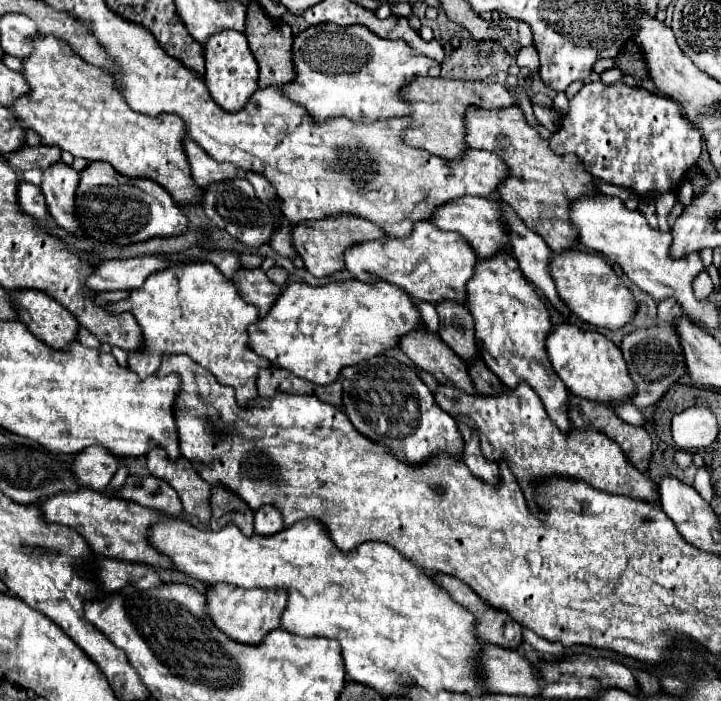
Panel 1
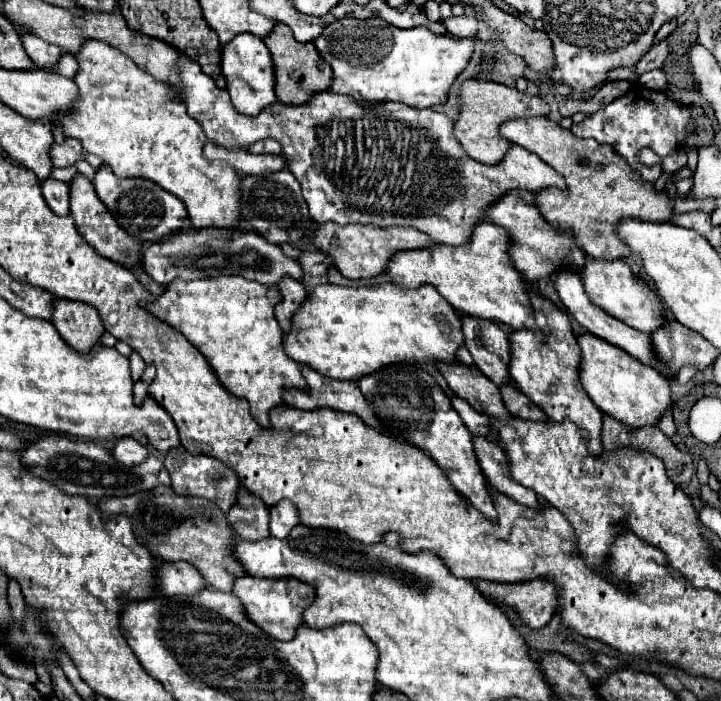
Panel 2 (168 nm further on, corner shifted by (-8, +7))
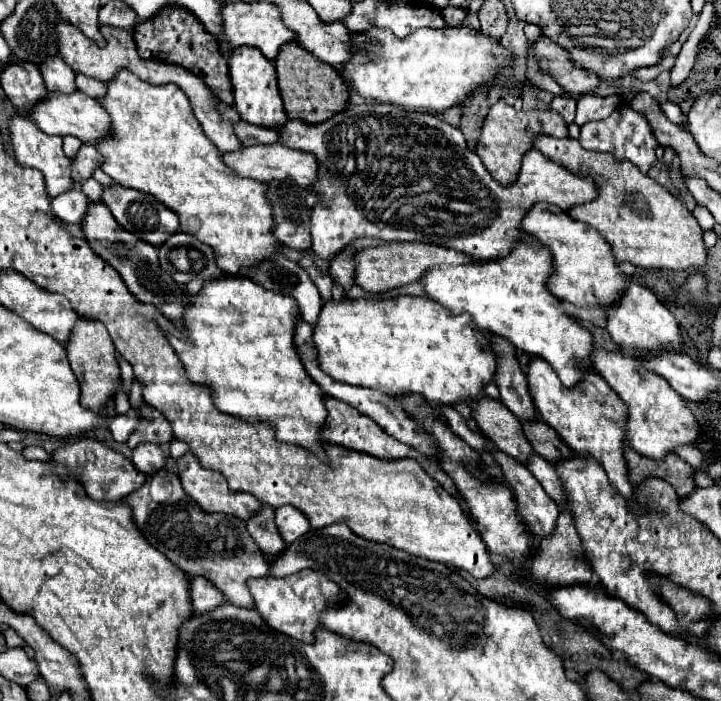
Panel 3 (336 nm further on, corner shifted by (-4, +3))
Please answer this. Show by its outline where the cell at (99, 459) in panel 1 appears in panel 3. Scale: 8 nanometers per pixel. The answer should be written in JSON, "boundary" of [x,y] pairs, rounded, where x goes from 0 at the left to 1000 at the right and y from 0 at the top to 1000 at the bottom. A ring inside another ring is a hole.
{"boundary":[[[196,633],[184,642],[187,668],[204,679],[223,670],[229,665],[229,659],[232,659],[232,653],[226,650],[226,642],[218,633]]]}

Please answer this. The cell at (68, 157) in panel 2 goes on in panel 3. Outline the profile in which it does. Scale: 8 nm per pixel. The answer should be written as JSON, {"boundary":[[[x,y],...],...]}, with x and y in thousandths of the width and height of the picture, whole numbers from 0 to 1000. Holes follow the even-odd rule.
{"boundary":[[[115,205],[110,220],[101,225],[98,231],[98,245],[101,245],[101,257],[121,257],[129,251],[132,240],[137,240],[137,234],[143,231],[143,223],[137,220],[137,214],[129,205]]]}

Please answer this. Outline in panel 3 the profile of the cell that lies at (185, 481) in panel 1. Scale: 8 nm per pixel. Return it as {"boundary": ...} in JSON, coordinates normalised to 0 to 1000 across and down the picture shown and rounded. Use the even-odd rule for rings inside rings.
{"boundary":[[[259,645],[254,653],[248,653],[248,682],[251,682],[254,699],[259,702],[259,708],[270,710],[270,716],[276,716],[276,722],[282,722],[282,728],[287,728],[290,733],[307,730],[307,733],[320,733],[320,736],[329,736],[334,742],[343,742],[365,725],[365,719],[354,708],[340,705],[340,702],[320,702],[309,676],[290,670],[290,668],[282,668],[276,662],[273,650],[265,645]]]}

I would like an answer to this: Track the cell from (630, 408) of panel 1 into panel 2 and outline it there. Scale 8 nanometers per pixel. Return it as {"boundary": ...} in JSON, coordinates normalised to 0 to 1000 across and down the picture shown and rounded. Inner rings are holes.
{"boundary":[[[925,585],[922,591],[914,593],[911,611],[914,611],[920,619],[925,619],[925,622],[933,622],[933,619],[936,619],[936,605],[933,605],[933,591],[931,591],[931,585]]]}

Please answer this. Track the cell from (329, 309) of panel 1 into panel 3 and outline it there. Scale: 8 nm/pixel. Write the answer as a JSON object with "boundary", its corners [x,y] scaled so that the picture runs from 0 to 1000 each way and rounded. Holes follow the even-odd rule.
{"boundary":[[[578,422],[551,425],[501,425],[454,431],[442,448],[442,459],[434,468],[434,482],[442,499],[442,522],[459,539],[487,551],[503,551],[531,556],[537,565],[581,562],[589,573],[606,579],[628,579],[634,573],[650,573],[664,565],[670,551],[684,545],[689,514],[675,476],[653,459],[650,448],[626,448],[614,442],[603,428]]]}

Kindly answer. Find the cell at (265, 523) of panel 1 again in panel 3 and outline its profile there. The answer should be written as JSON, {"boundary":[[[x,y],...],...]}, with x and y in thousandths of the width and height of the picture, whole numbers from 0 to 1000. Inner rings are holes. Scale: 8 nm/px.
{"boundary":[[[406,722],[384,725],[381,728],[381,742],[384,742],[384,753],[387,753],[393,770],[401,773],[401,776],[409,773],[415,765],[420,765],[431,753],[423,733],[409,728]]]}

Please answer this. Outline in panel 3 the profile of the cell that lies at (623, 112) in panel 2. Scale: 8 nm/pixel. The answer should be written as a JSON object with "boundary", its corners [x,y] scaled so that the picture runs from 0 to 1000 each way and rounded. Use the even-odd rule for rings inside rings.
{"boundary":[[[870,148],[859,151],[845,168],[831,171],[831,174],[817,174],[806,183],[803,203],[811,214],[828,214],[828,217],[845,217],[856,228],[872,228],[881,234],[892,248],[900,245],[900,240],[908,234],[908,211],[911,200],[895,171],[892,163],[875,157]]]}

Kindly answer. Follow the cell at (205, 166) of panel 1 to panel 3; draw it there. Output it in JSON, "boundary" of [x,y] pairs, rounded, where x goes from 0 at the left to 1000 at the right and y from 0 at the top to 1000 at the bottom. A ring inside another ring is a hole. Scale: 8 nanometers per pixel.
{"boundary":[[[390,203],[334,211],[331,217],[309,220],[309,228],[315,231],[318,240],[323,240],[329,248],[334,248],[340,254],[351,254],[359,260],[406,257],[420,268],[431,268],[437,260],[437,248],[442,245],[442,231],[437,231],[437,225],[431,225],[431,220],[420,220],[417,214],[404,214],[401,208],[393,208]]]}

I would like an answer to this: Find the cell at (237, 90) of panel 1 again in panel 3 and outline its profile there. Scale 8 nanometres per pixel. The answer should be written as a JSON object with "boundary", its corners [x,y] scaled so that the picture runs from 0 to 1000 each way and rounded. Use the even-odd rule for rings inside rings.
{"boundary":[[[337,66],[331,71],[323,71],[318,83],[318,108],[323,120],[323,137],[326,137],[326,157],[331,160],[334,171],[368,183],[393,180],[398,174],[398,160],[393,157],[393,143],[384,126],[384,106],[376,86],[365,83],[365,77],[348,66]]]}

